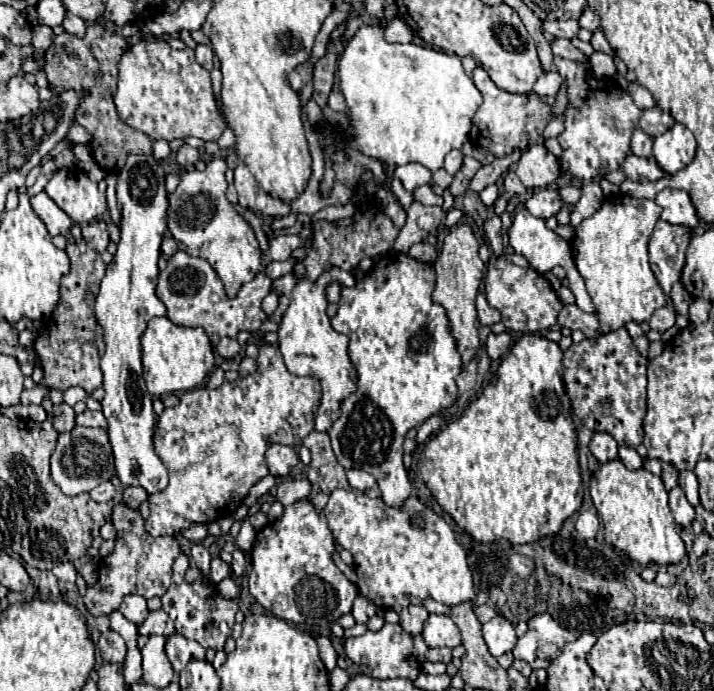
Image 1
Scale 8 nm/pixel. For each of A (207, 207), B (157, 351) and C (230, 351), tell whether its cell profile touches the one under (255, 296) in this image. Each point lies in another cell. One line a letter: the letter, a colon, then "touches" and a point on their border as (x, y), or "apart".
A: touches (217, 275)
B: touches (190, 327)
C: touches (225, 336)

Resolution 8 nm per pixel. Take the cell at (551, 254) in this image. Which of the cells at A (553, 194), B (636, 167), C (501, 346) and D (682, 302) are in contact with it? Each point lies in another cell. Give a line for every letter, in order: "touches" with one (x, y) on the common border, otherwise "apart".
A: touches (532, 213)
B: apart
C: apart
D: apart

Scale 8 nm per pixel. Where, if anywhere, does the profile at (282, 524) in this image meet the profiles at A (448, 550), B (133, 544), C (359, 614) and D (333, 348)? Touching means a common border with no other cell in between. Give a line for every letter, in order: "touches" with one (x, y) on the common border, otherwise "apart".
A: touches (329, 528)
B: apart
C: touches (352, 603)
D: apart

